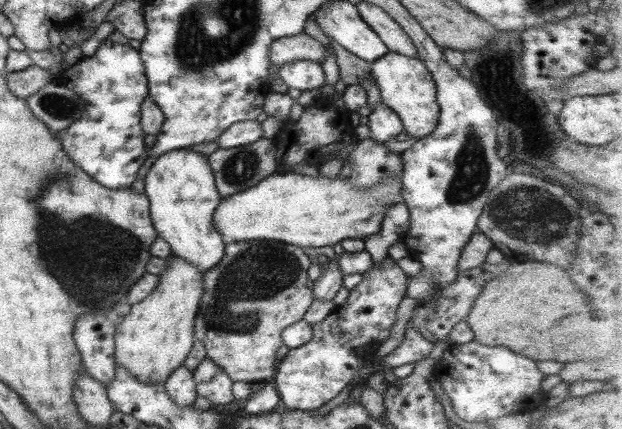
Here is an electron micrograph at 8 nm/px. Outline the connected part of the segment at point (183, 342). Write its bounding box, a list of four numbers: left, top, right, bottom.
[114,254,203,383]

